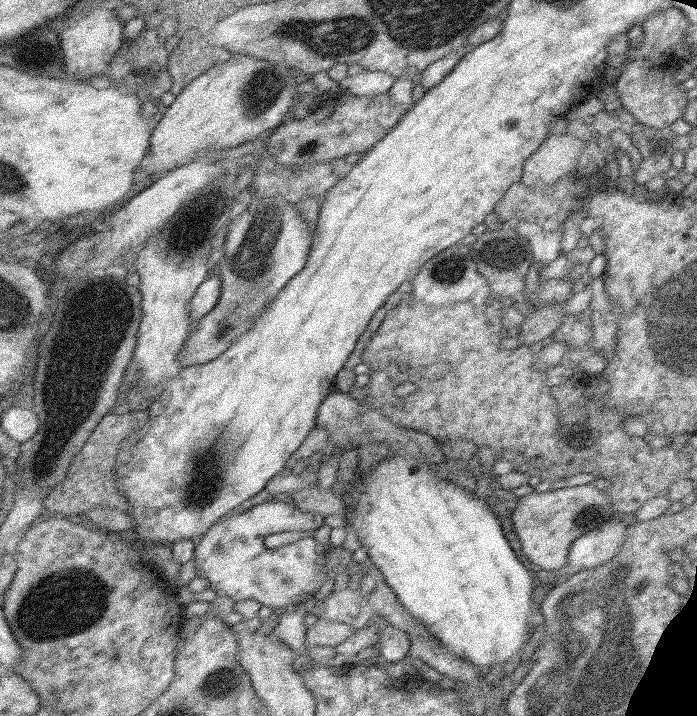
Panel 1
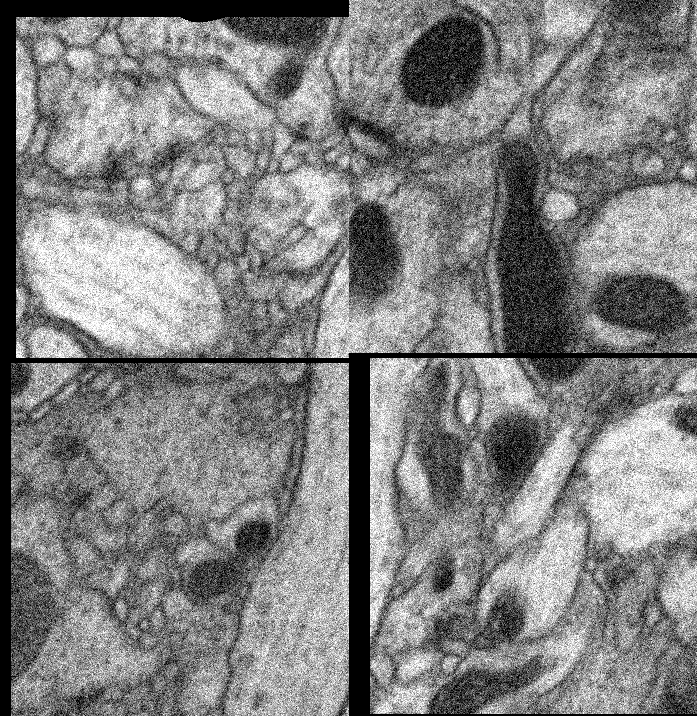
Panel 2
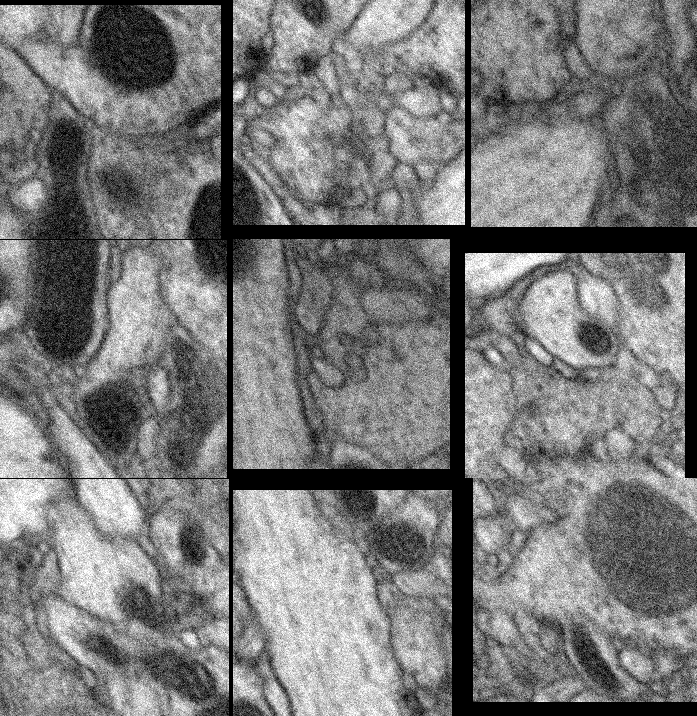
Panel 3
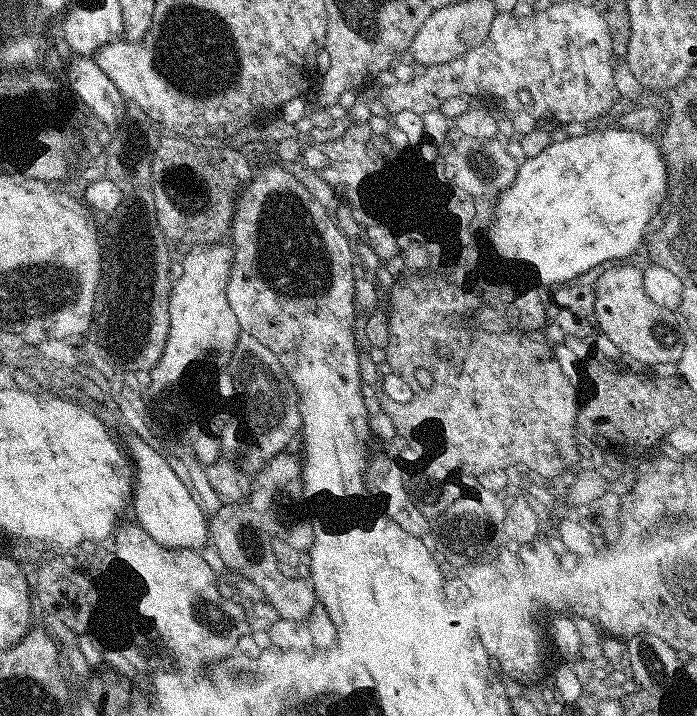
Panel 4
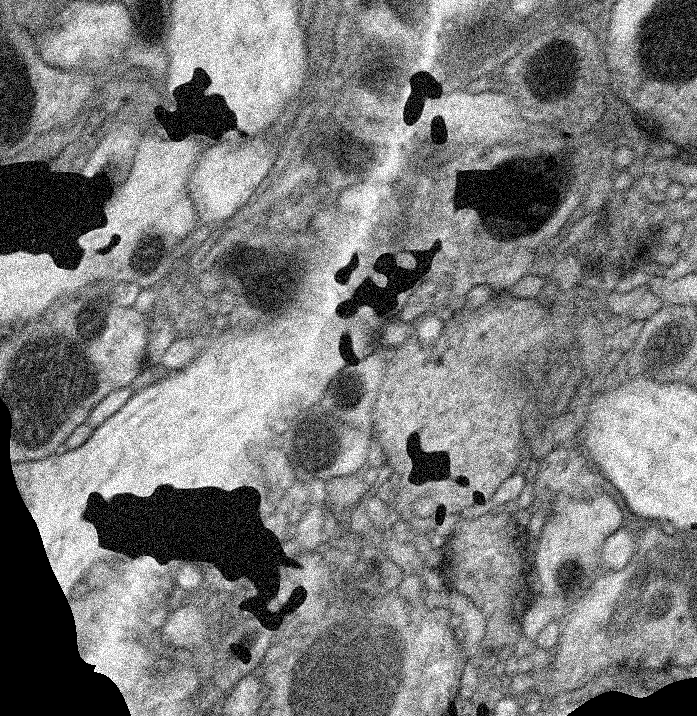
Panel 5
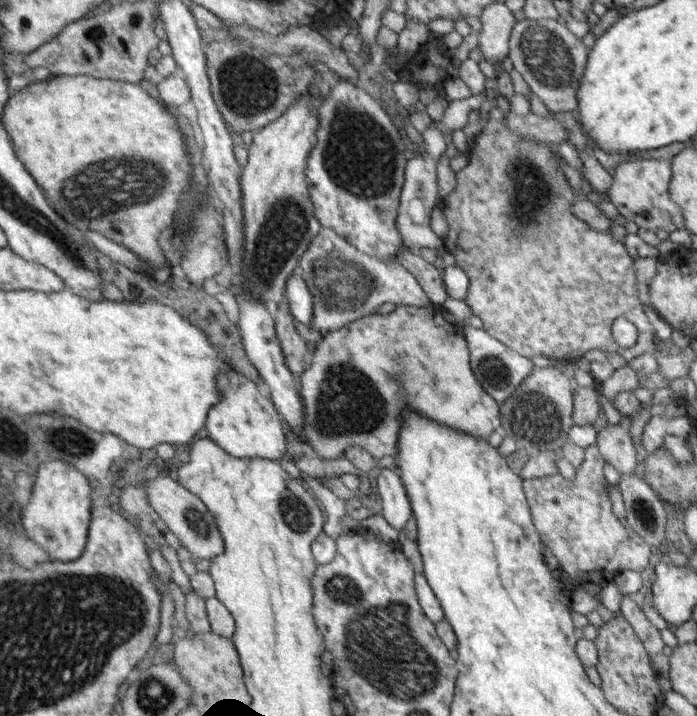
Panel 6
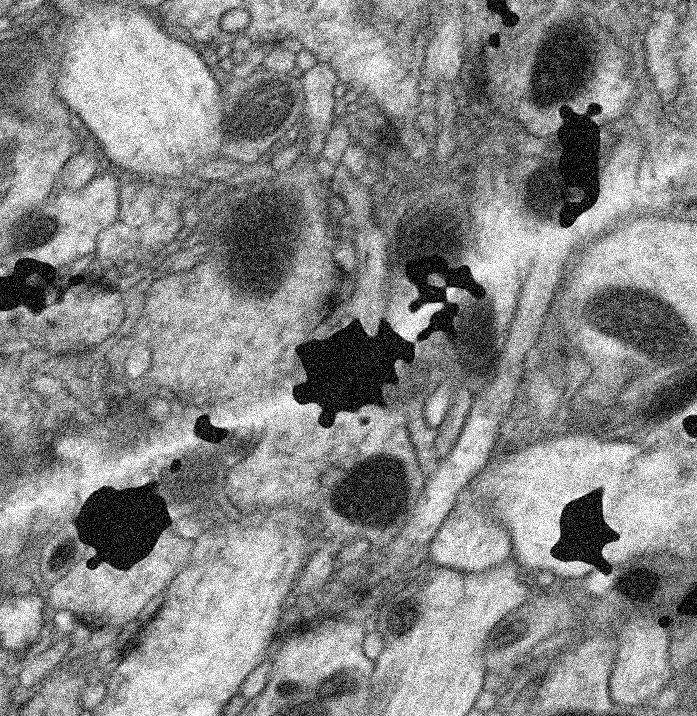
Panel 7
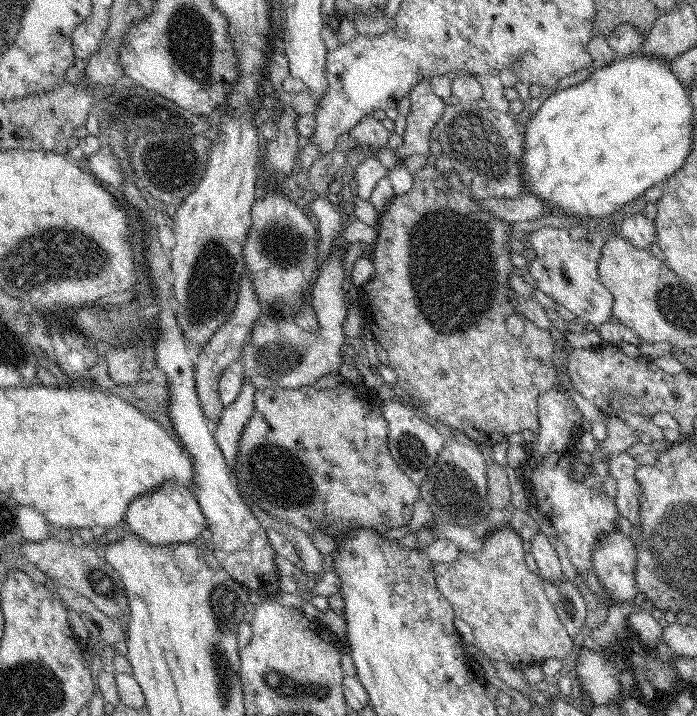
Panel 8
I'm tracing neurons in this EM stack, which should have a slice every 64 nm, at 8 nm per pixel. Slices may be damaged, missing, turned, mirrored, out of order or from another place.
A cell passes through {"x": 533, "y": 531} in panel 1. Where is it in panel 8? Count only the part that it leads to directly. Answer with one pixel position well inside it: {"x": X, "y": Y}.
{"x": 656, "y": 305}

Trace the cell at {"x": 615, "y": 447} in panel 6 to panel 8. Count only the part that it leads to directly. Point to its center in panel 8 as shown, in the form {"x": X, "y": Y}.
{"x": 543, "y": 553}

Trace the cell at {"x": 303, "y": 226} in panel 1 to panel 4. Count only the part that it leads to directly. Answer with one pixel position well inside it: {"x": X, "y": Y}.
{"x": 264, "y": 419}

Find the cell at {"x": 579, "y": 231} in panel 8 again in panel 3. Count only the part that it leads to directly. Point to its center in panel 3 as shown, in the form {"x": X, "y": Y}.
{"x": 503, "y": 316}

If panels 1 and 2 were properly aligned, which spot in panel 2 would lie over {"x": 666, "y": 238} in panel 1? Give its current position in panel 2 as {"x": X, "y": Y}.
{"x": 70, "y": 665}

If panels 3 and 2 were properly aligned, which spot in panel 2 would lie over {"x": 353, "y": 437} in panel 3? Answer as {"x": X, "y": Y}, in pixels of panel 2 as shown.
{"x": 254, "y": 490}

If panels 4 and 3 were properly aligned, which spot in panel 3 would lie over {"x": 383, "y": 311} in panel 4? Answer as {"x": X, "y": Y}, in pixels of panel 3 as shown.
{"x": 313, "y": 295}

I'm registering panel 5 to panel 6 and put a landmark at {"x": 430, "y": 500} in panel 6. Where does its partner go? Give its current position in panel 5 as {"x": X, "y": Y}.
{"x": 201, "y": 383}

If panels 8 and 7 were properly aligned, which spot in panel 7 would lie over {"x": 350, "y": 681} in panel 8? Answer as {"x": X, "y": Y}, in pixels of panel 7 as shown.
{"x": 258, "y": 673}

